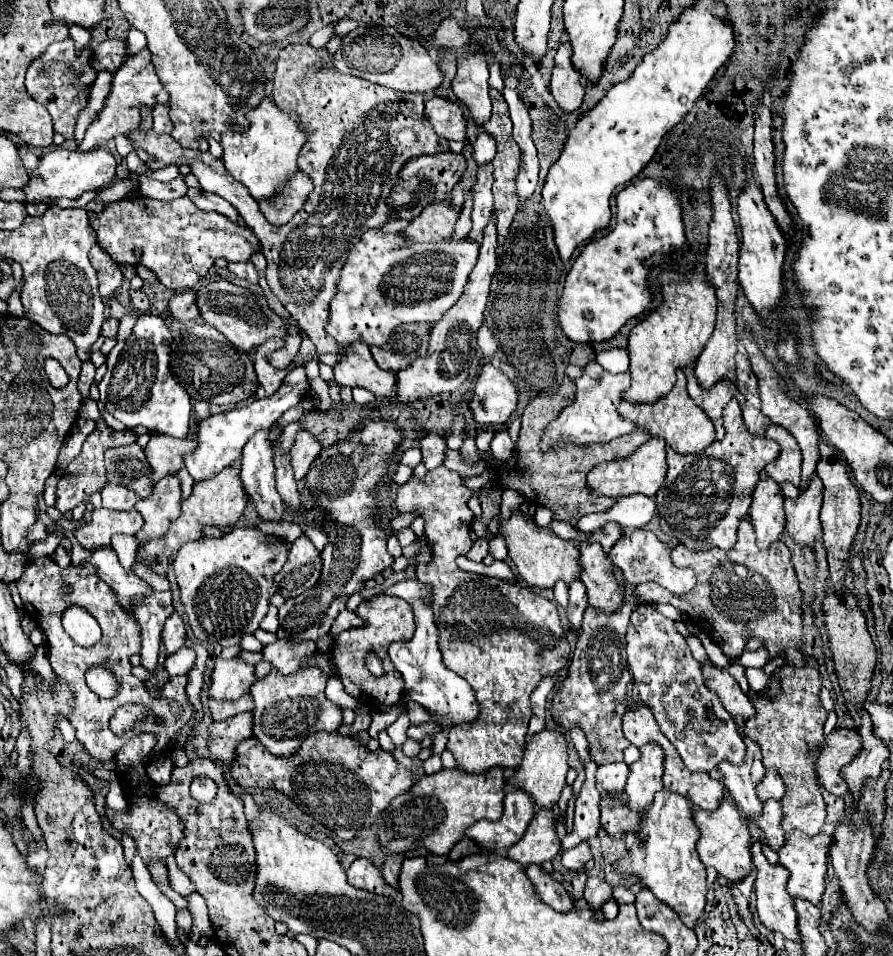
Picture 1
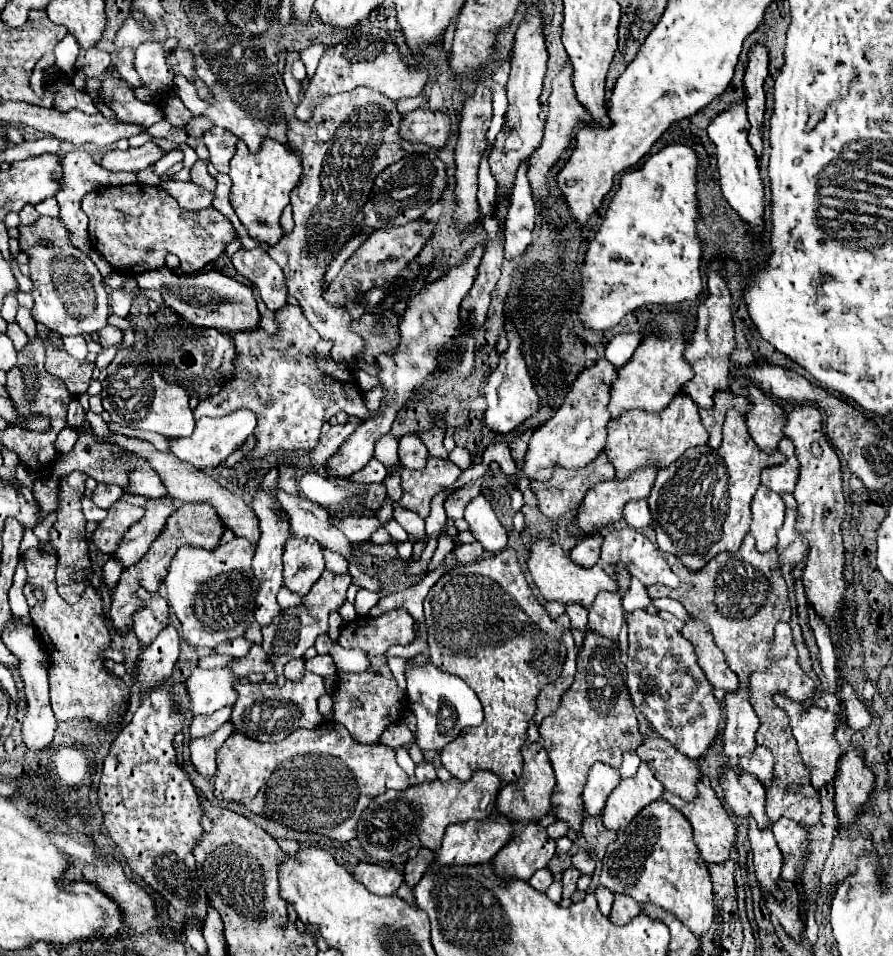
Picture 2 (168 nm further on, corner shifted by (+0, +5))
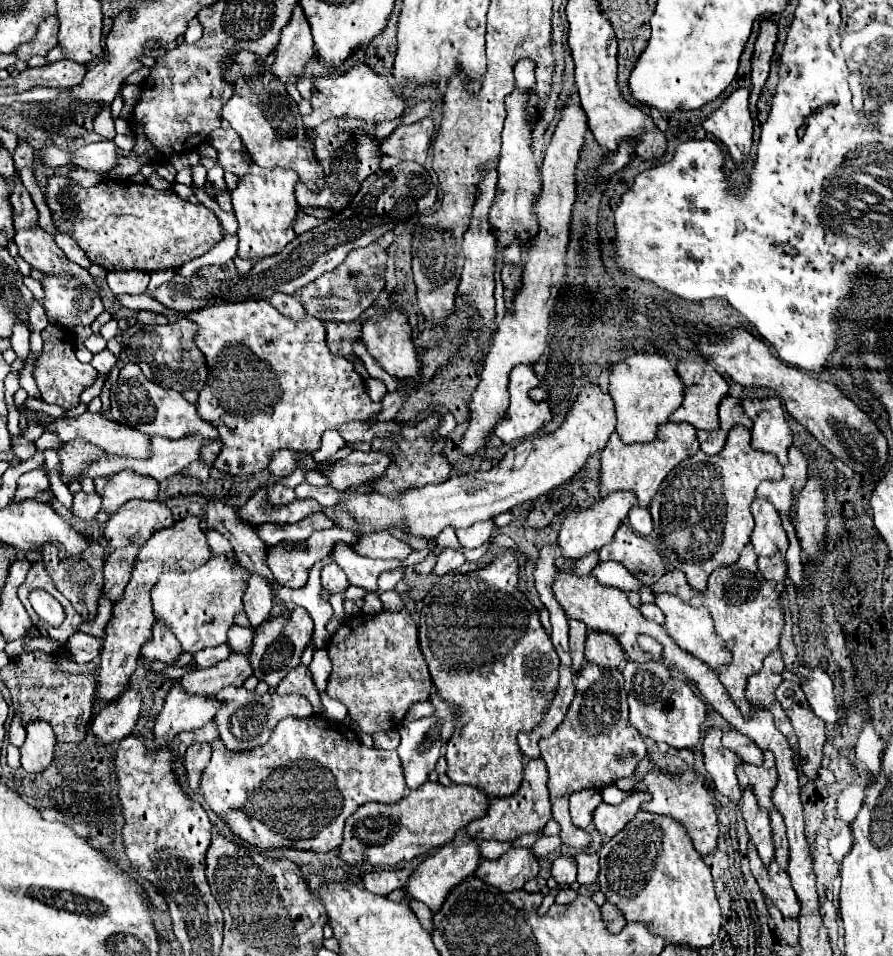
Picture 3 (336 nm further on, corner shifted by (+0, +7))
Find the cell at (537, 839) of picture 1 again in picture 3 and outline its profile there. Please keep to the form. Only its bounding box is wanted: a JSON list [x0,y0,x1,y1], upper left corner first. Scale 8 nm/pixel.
[474,848,538,892]

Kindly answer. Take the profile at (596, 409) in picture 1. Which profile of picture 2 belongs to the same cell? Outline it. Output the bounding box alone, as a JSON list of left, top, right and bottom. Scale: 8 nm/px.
[508,358,616,486]

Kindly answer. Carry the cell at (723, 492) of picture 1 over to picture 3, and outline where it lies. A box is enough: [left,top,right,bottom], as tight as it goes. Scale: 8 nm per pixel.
[648,424,780,590]

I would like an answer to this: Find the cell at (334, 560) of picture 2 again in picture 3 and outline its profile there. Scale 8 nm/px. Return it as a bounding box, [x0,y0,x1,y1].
[322,562,348,594]

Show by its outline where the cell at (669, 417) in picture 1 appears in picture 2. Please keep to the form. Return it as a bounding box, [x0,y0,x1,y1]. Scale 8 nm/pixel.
[606,394,708,478]

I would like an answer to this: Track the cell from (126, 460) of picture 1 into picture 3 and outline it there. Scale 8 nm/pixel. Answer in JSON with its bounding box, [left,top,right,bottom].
[58,440,106,480]

